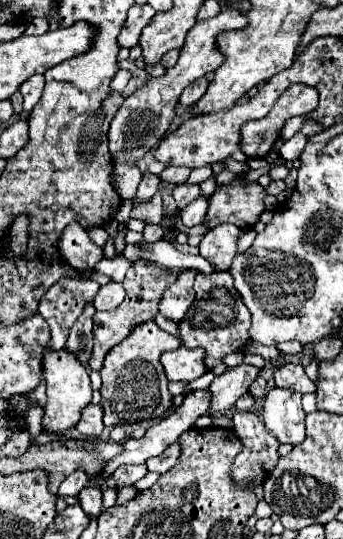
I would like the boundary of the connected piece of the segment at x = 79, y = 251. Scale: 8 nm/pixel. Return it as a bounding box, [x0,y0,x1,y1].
[59,222,103,270]

